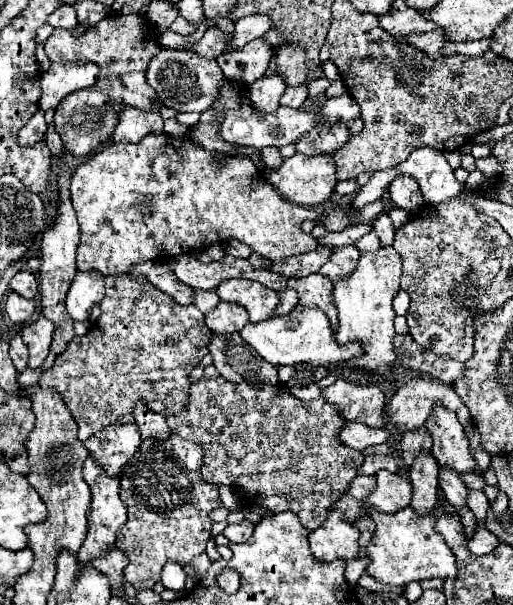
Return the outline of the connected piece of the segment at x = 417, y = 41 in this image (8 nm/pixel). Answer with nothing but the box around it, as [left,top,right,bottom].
[399,29,447,59]

